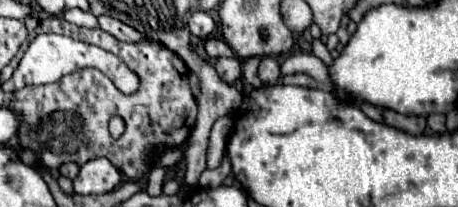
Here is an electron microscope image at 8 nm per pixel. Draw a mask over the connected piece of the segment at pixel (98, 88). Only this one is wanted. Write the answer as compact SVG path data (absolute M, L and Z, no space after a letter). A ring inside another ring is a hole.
M59 17L39 21L39 33L51 31L85 43L107 43L107 51L123 59L125 65L139 75L141 83L135 93L123 95L99 69L83 69L57 83L31 87L31 91L39 91L39 101L27 101L27 105L39 107L39 125L29 127L25 133L27 147L35 153L41 165L57 169L67 161L83 165L89 159L107 157L127 179L139 179L151 171L151 153L157 147L177 147L185 143L197 119L197 103L195 97L191 97L189 71L173 51L151 39L119 43L113 35L101 29L77 27ZM45 99L49 99L49 105L45 105ZM113 115L119 115L125 121L125 133L119 139L113 139L109 133L109 119Z

